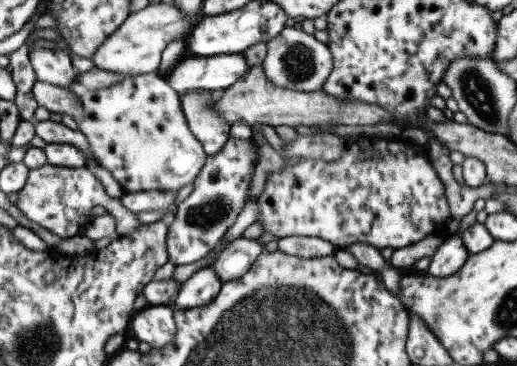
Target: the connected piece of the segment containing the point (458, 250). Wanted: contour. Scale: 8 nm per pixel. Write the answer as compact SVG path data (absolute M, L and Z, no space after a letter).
M442 234L442 242L430 257L431 262L426 274L434 278L455 275L455 272L463 267L469 256L459 236Z

